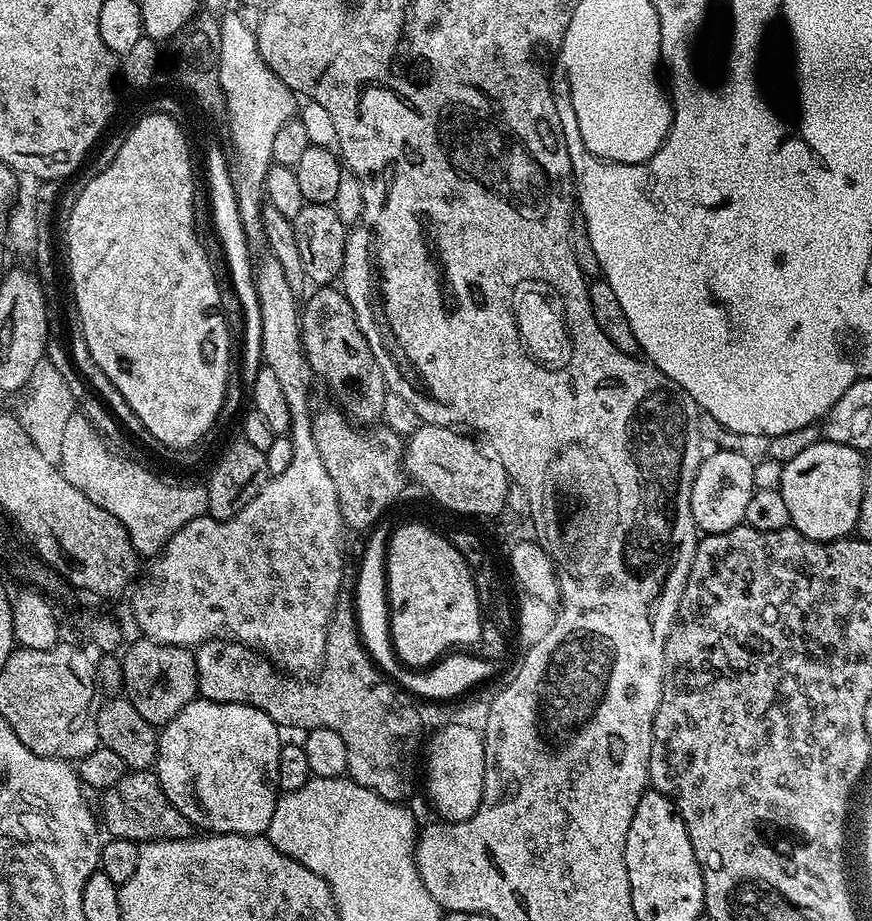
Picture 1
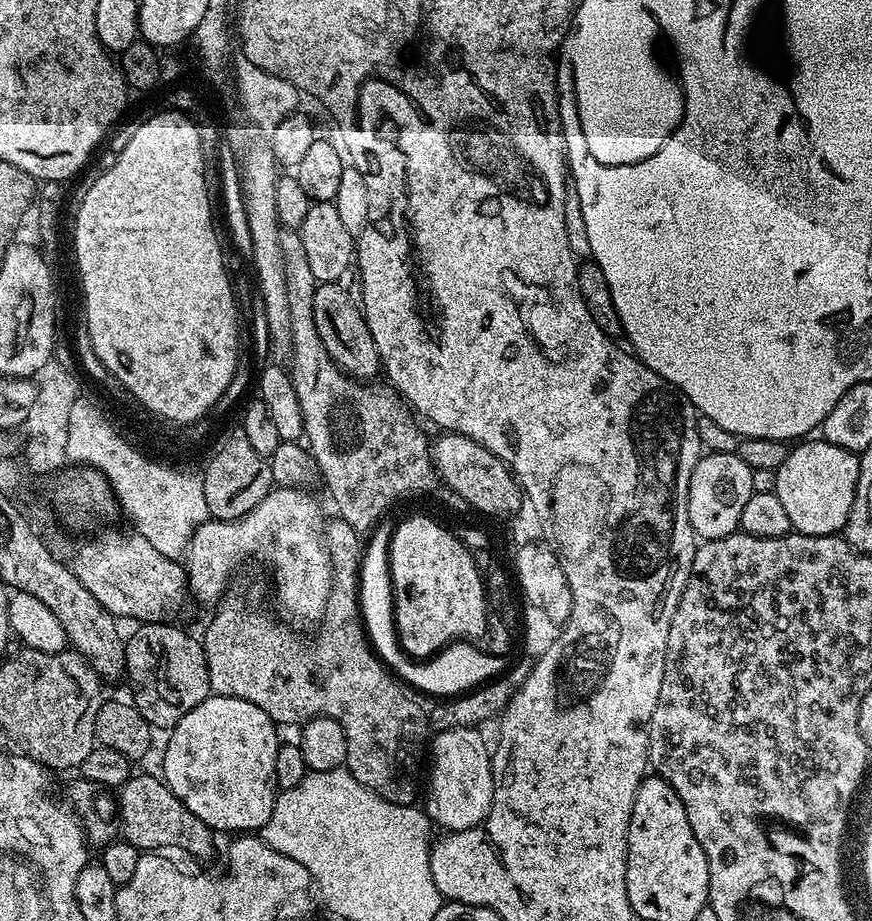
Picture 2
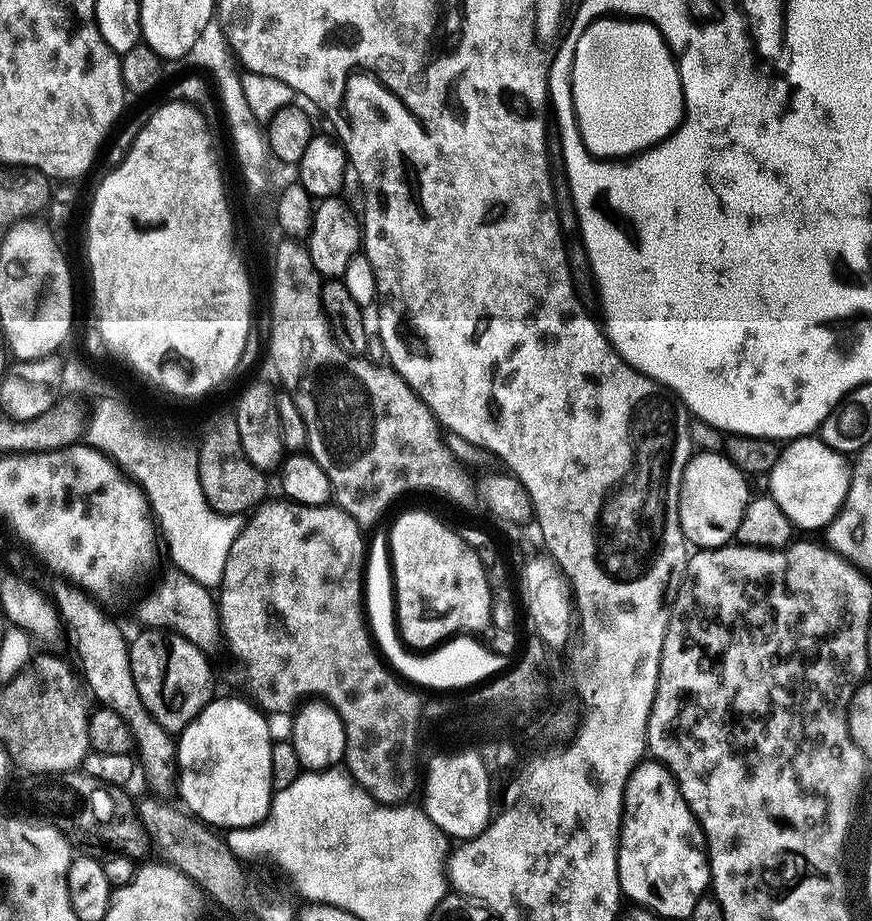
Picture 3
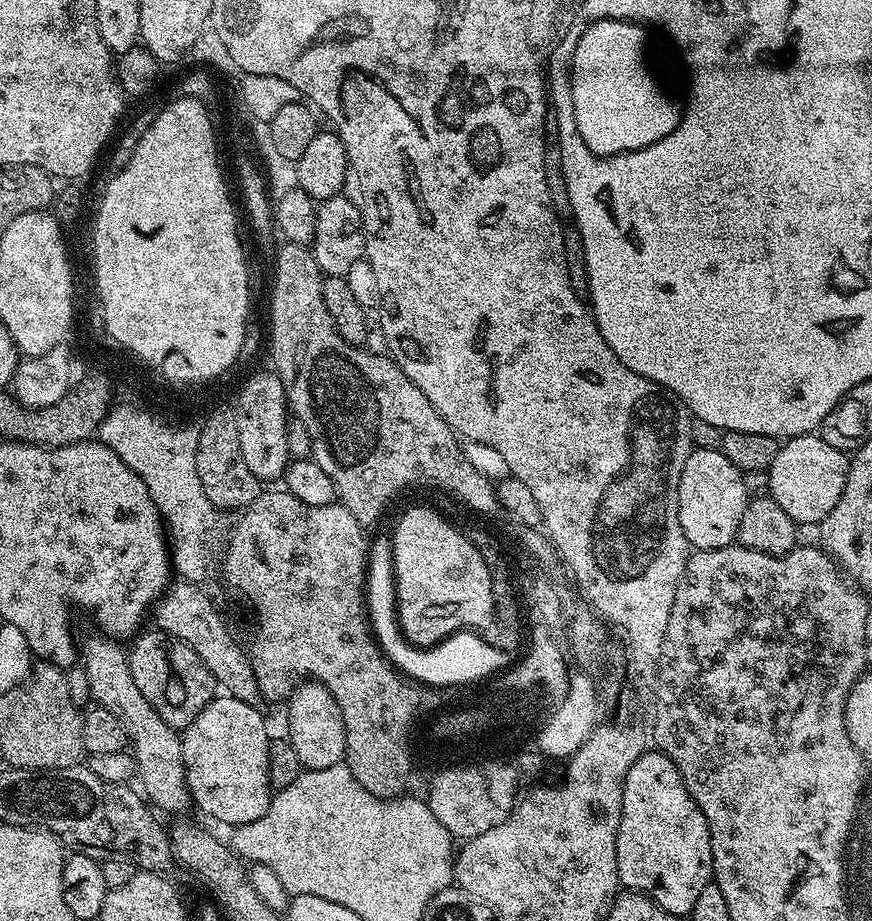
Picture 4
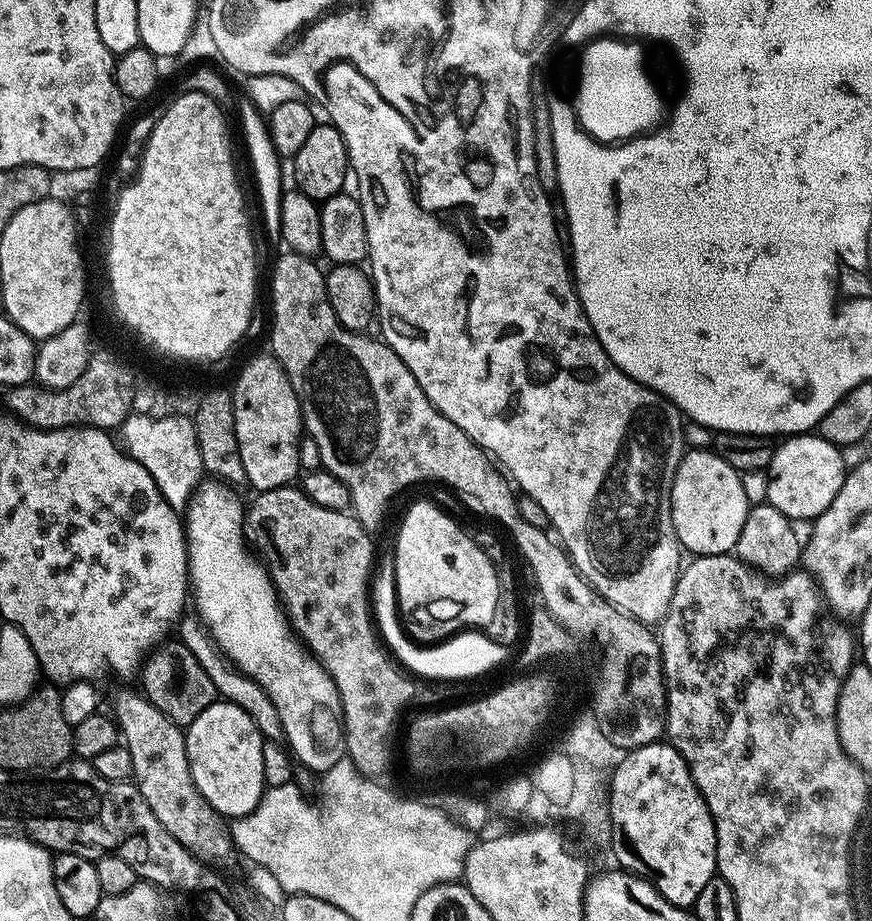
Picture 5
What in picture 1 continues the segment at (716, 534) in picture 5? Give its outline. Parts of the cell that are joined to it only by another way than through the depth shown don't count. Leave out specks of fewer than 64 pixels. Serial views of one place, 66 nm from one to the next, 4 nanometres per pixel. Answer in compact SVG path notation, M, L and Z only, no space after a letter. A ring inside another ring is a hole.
M712 450L709 456L707 453L701 459L690 494L690 510L701 533L728 532L745 523L746 506L754 491L754 470L753 461L747 460L744 455L743 451Z

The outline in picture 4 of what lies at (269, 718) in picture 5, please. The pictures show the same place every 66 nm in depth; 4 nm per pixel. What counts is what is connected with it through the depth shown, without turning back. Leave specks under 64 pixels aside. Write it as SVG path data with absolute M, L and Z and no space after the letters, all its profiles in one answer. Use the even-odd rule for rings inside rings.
M177 582L169 587L168 591L156 601L154 613L156 612L155 627L162 632L169 632L176 636L210 670L210 674L217 682L217 685L227 695L234 697L238 702L256 706L261 703L262 697L258 690L258 680L254 678L252 661L249 653L240 649L240 644L228 633L228 628L224 625L224 620L220 617L220 612L216 609L216 604L203 592L199 583Z

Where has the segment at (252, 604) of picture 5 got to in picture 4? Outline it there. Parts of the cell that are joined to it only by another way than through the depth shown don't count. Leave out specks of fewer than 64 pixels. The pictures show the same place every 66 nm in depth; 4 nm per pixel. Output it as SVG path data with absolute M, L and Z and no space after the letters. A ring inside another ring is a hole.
M304 682L297 687L287 701L288 732L287 739L291 740L294 750L298 750L298 758L305 769L329 768L341 763L344 759L344 719L338 702L321 684Z

